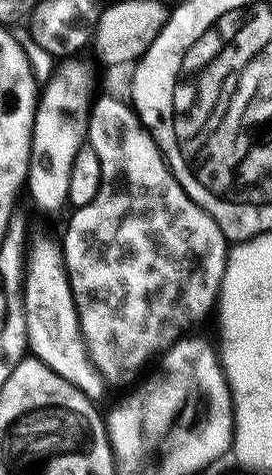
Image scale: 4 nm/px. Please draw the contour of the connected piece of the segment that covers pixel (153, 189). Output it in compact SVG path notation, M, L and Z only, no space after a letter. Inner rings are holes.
M145 126L140 130L108 130L108 134L104 134L104 138L96 138L89 133L86 142L87 145L94 148L94 152L98 156L98 164L102 168L102 180L94 200L90 200L90 204L75 207L71 211L72 219L69 220L68 227L64 230L64 238L62 237L64 266L68 269L68 283L72 289L72 299L78 312L80 335L84 338L84 344L88 349L89 360L92 361L97 373L109 387L124 385L127 387L141 377L140 369L151 358L159 359L164 351L170 349L191 331L188 330L191 326L198 325L211 310L213 313L218 302L220 282L224 279L224 266L220 262L220 245L226 239L215 220L202 208L198 208L198 204L194 204L194 200L190 200L190 196L186 196L186 192L178 184L176 177L172 175L172 169L165 162L163 152L160 151L151 132Z

